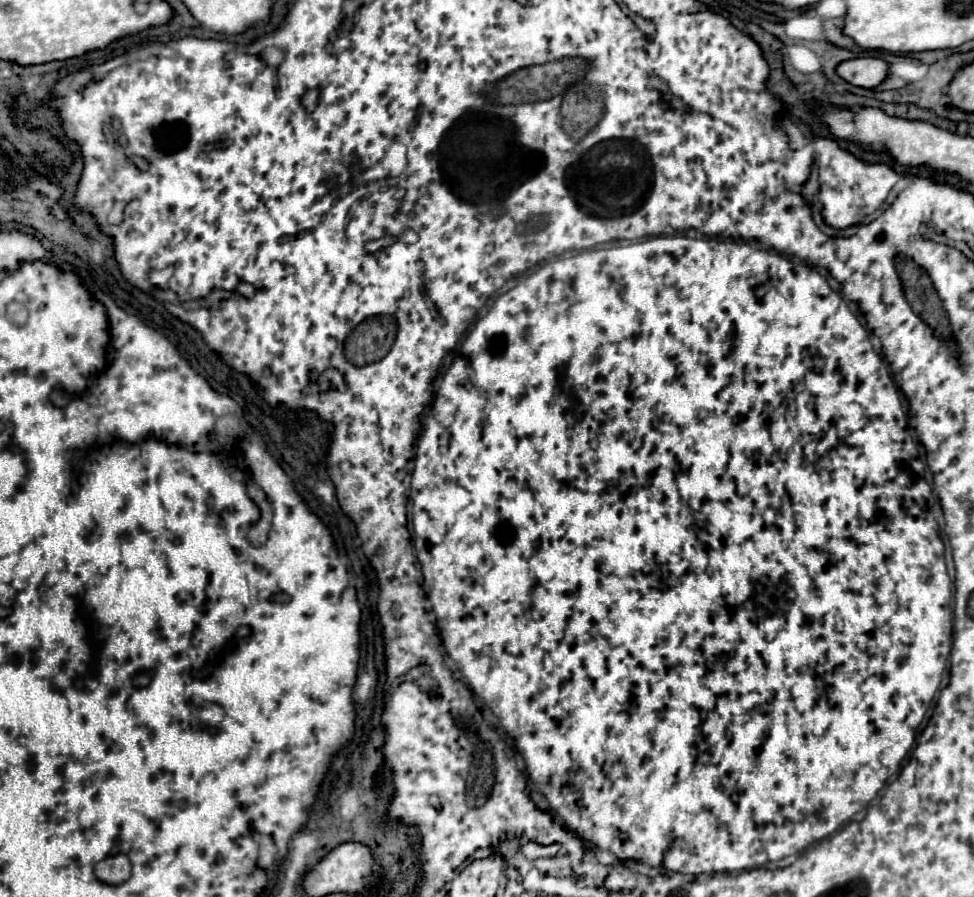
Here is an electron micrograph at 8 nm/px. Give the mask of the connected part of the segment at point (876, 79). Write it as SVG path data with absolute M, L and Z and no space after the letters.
M857 57L857 59L843 61L837 67L837 73L851 85L875 89L879 83L887 79L889 65L879 57Z

